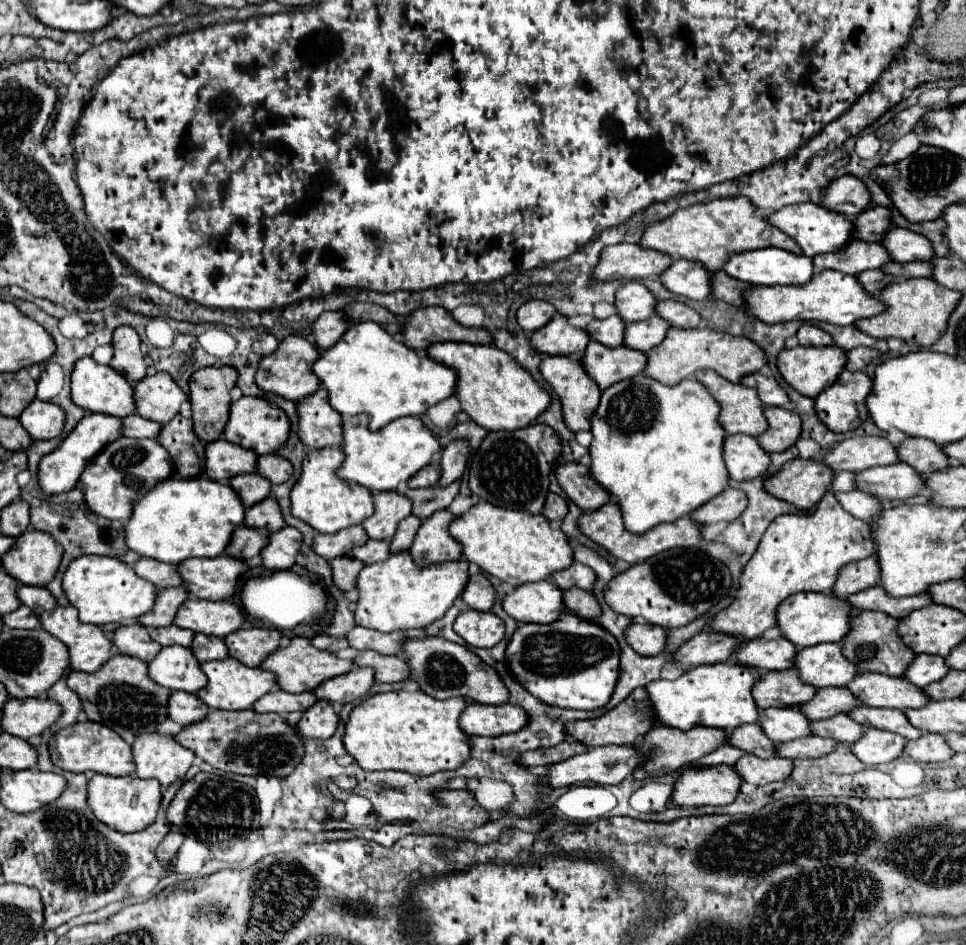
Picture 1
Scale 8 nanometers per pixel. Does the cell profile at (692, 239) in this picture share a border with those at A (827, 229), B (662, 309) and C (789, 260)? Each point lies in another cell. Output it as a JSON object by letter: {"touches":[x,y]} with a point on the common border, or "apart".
{"A":{"touches":[786,234]},"B":"apart","C":{"touches":[760,248]}}

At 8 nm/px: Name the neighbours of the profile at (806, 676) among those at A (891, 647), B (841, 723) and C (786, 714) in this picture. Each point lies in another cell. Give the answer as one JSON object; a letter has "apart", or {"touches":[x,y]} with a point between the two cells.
{"A":{"touches":[847,658]},"B":"apart","C":"apart"}

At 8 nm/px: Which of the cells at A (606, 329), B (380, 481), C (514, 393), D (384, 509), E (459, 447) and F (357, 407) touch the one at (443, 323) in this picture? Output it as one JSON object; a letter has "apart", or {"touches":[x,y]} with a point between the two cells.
{"A":"apart","B":"apart","C":{"touches":[458,341]},"D":"apart","E":"apart","F":{"touches":[411,347]}}

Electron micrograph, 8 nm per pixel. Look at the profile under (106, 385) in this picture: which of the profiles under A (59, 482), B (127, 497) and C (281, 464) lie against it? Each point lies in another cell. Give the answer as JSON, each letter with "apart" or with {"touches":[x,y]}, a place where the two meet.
{"A":{"touches":[107,414]},"B":"apart","C":"apart"}

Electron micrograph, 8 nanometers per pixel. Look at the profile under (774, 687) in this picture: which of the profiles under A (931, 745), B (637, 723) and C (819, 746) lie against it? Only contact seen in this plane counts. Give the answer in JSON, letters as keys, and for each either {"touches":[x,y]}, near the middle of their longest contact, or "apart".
{"A":"apart","B":"apart","C":"apart"}

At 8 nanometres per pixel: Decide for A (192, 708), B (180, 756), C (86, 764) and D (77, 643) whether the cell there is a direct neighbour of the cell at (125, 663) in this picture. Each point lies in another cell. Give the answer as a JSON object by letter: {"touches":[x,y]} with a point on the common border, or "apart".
{"A":{"touches":[167,705]},"B":{"touches":[145,732]},"C":{"touches":[104,724]},"D":{"touches":[92,672]}}

